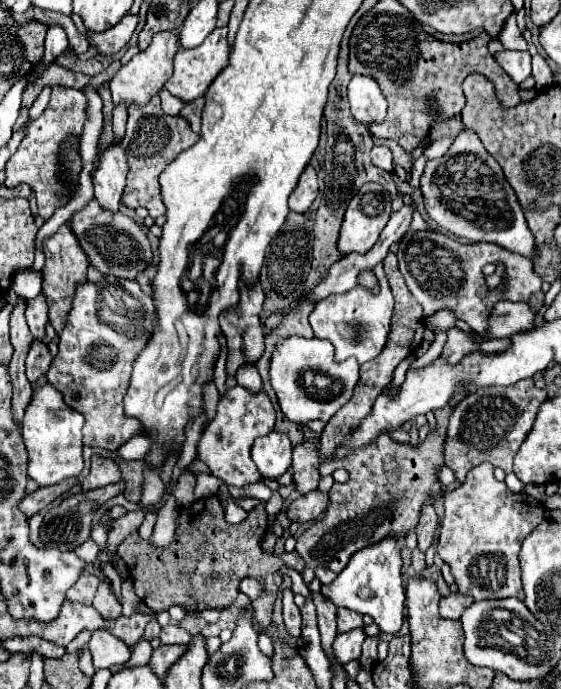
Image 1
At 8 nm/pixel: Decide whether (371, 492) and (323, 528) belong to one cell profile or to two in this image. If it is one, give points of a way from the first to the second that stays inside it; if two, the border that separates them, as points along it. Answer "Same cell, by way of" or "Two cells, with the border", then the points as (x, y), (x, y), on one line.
Same cell, by way of (361, 515)

